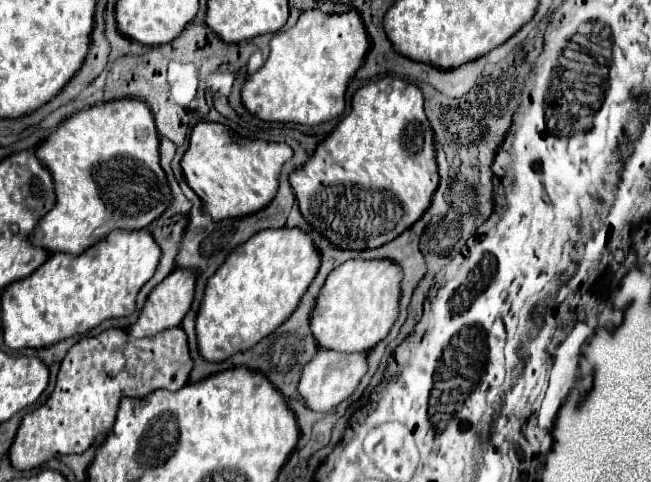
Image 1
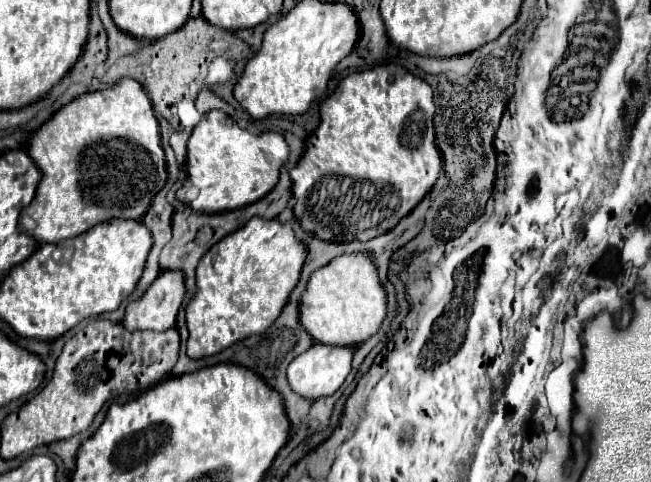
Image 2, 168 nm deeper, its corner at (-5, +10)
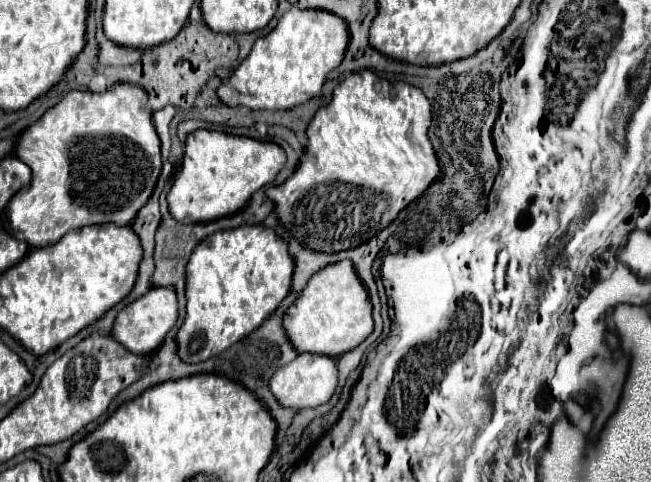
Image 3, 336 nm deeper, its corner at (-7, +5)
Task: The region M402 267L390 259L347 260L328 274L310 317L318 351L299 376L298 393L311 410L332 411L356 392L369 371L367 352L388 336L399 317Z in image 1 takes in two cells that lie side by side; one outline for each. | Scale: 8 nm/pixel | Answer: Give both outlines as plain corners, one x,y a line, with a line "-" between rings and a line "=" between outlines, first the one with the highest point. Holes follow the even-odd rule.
390,259
347,260
328,274
310,317
319,348
346,353
370,352
388,336
399,317
402,267
=
318,348
299,376
298,393
309,409
326,413
336,409
342,401
350,399
368,371
367,353
346,353

